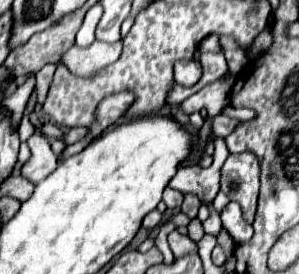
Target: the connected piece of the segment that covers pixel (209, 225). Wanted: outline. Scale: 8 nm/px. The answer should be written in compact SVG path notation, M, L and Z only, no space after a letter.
M208 202L206 206L208 206L208 210L210 210L210 218L204 222L204 232L216 236L216 234L220 232L220 228L222 228L222 224L220 224L220 216L218 216L218 212L214 210L212 202Z

